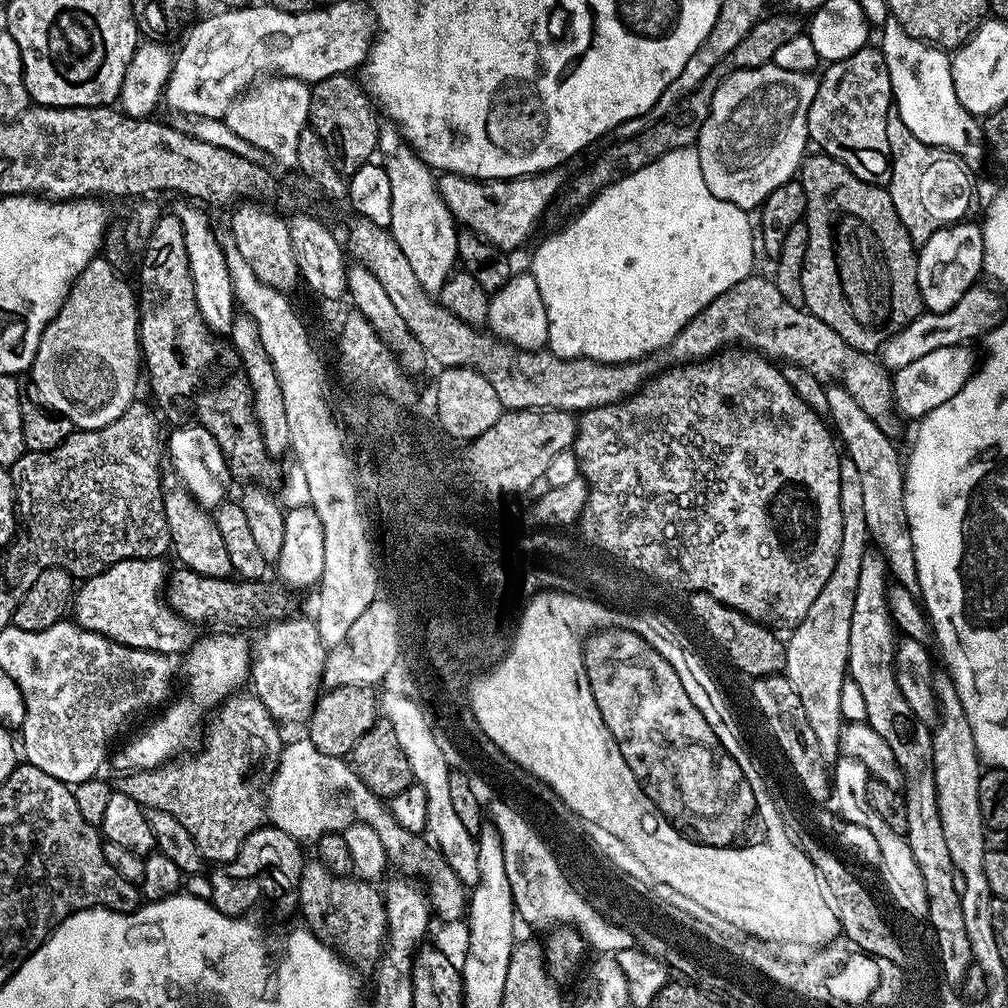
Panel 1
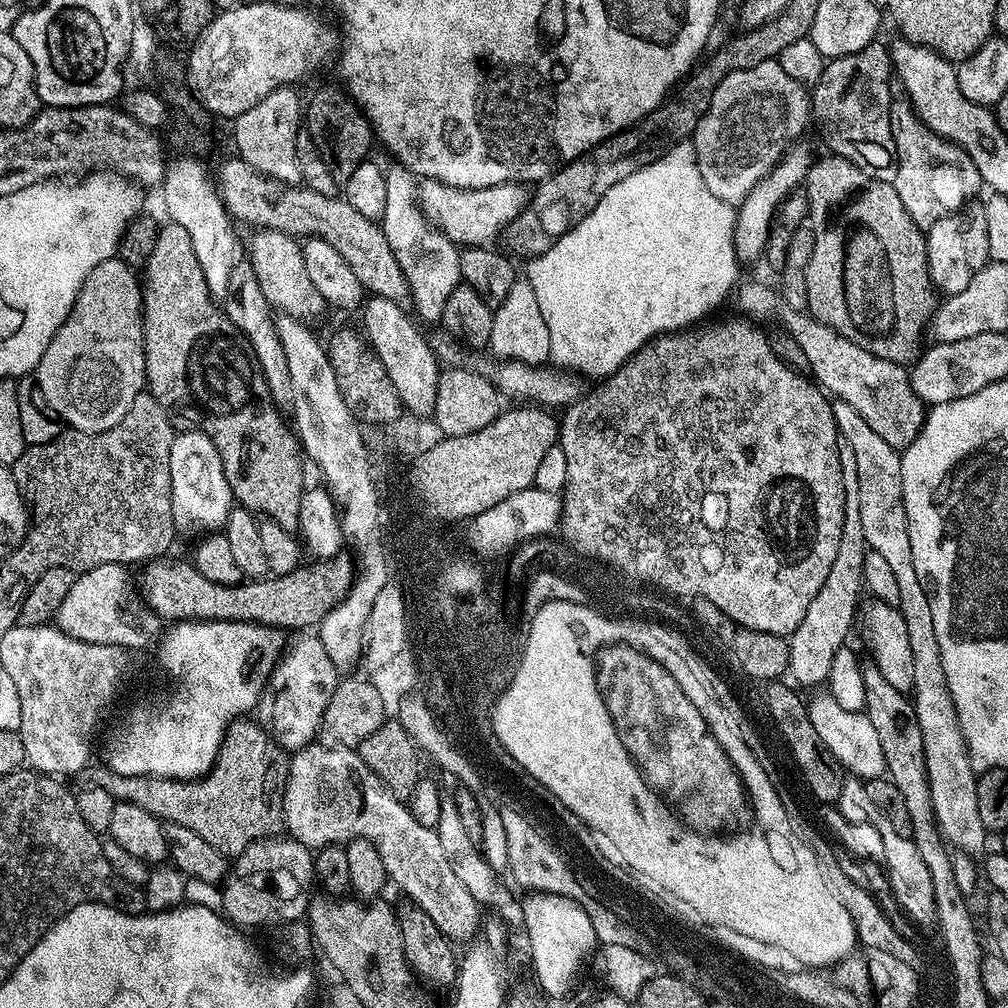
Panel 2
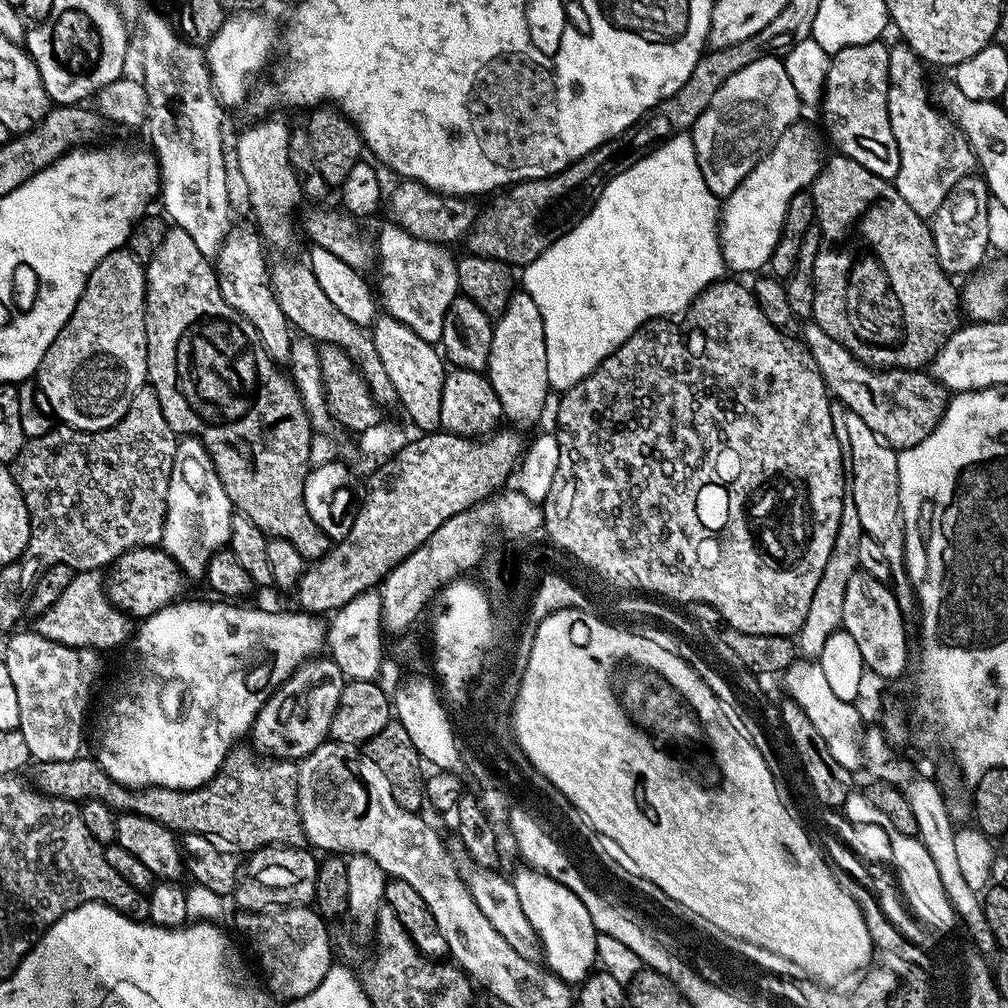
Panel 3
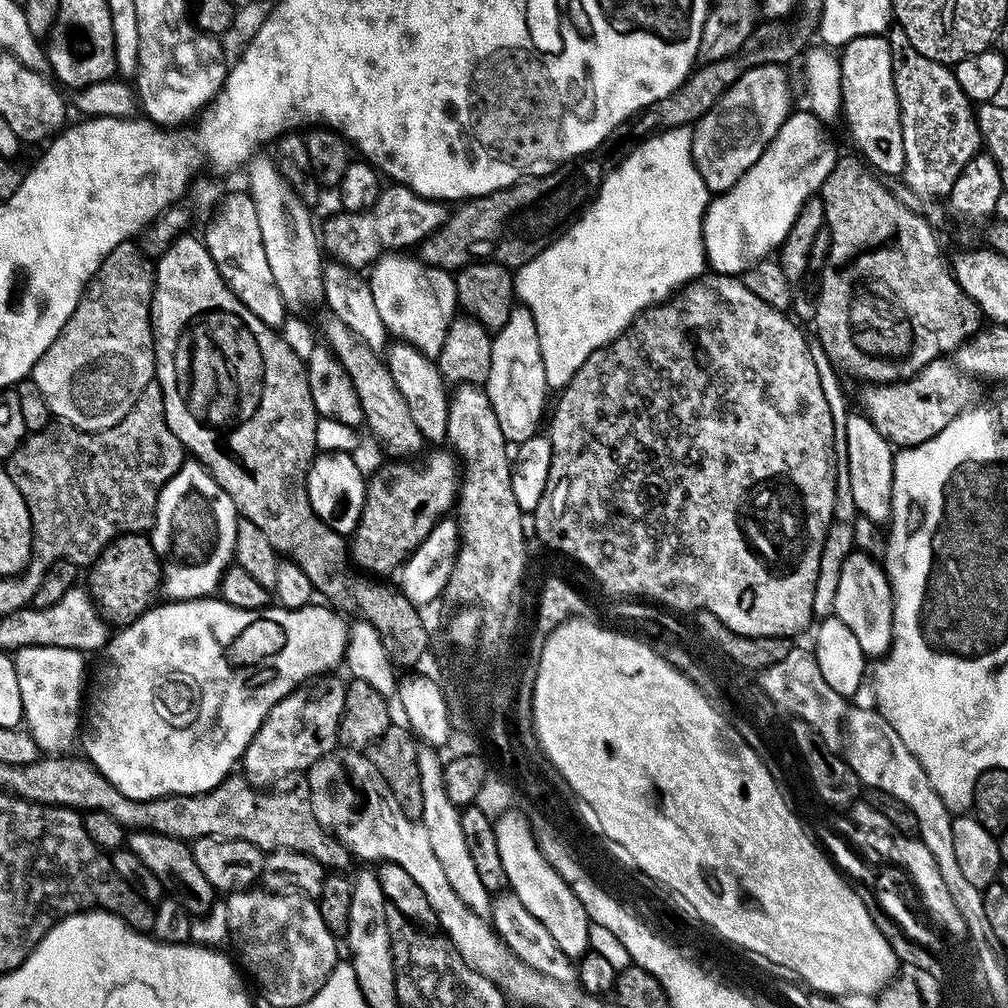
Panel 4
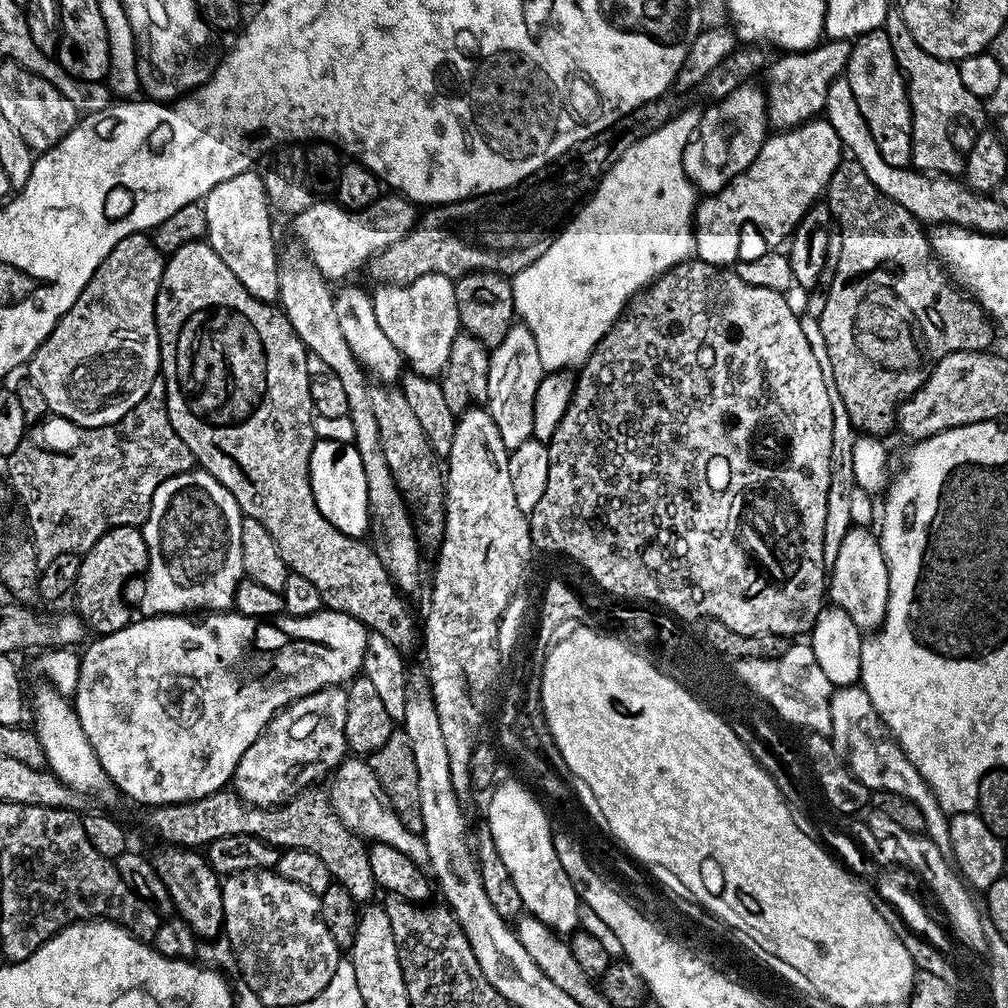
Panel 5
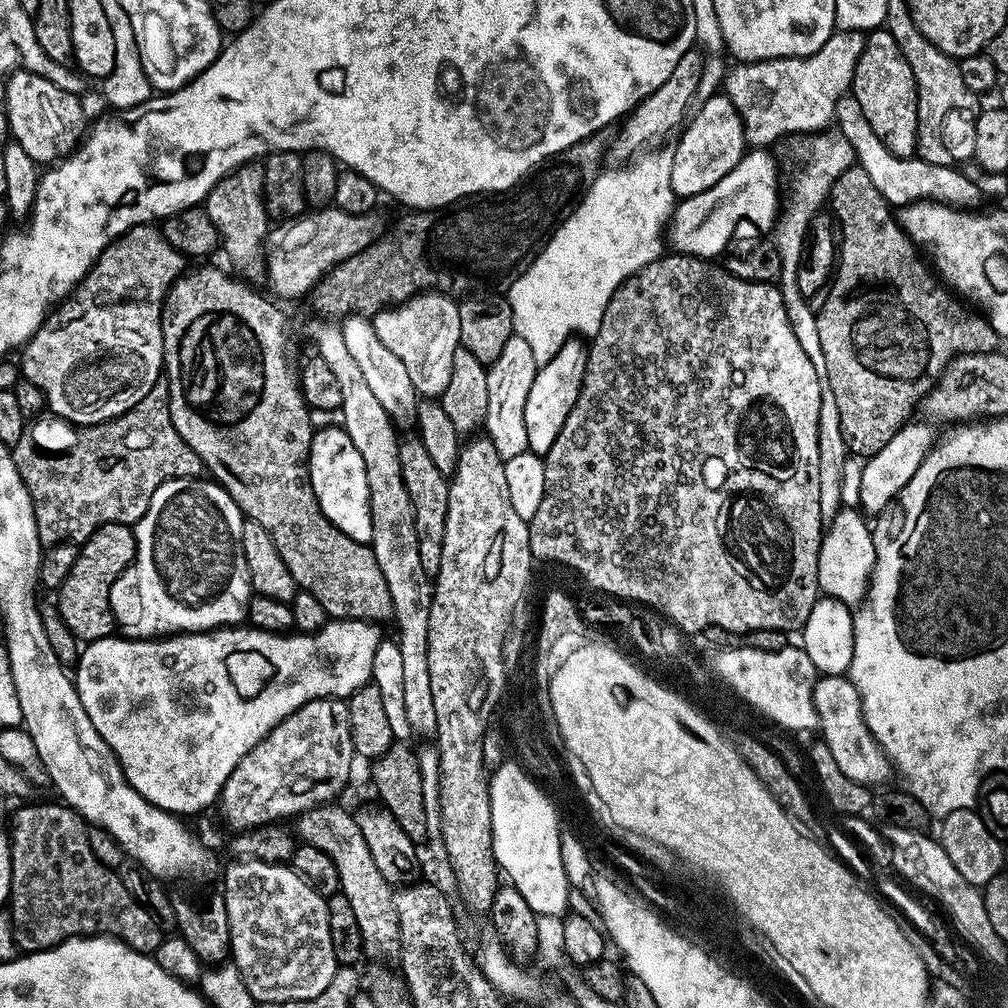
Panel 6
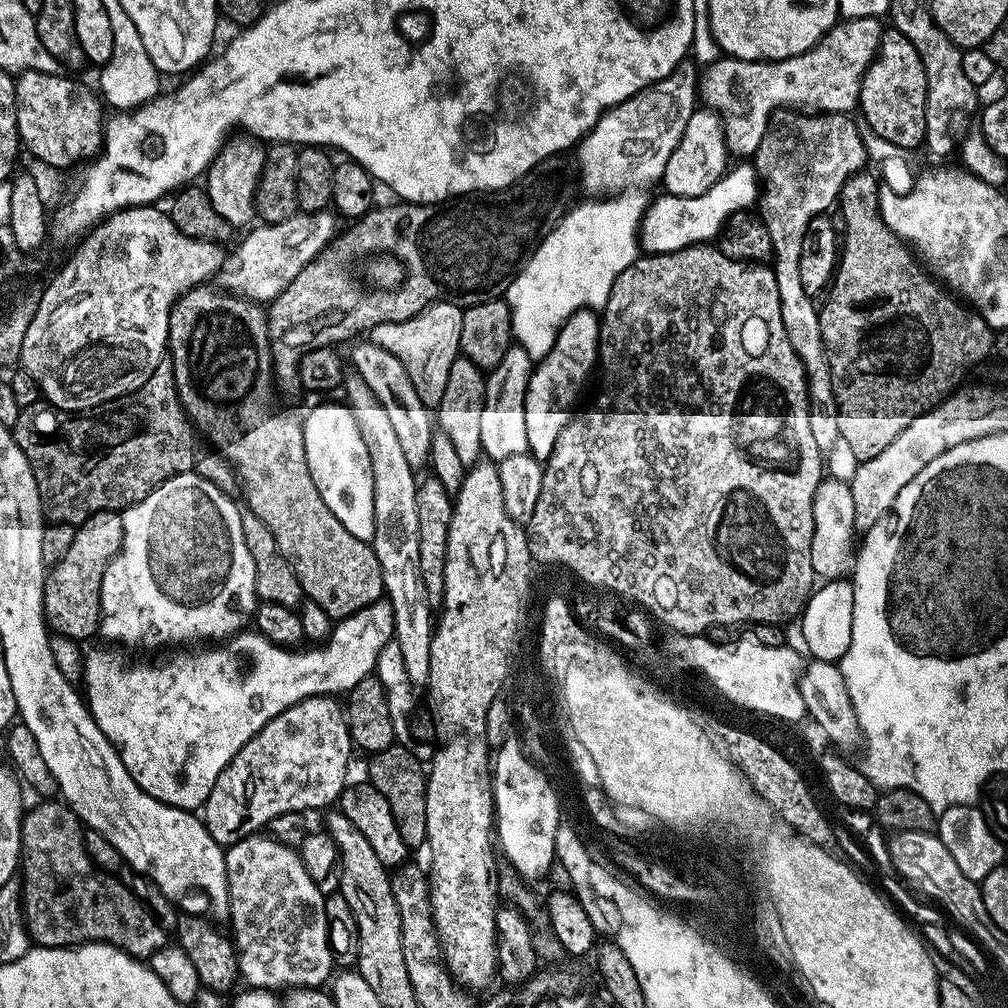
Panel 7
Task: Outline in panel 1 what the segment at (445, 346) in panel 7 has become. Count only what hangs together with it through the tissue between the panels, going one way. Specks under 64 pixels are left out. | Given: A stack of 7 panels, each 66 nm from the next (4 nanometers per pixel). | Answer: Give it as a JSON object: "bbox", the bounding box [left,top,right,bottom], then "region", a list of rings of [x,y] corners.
{"bbox":[379,122,458,294],"region":[[[388,122],[380,129],[379,151],[392,152],[382,160],[386,178],[390,178],[390,222],[388,228],[402,254],[406,254],[418,282],[429,294],[439,293],[457,265],[456,234],[458,225],[453,220],[444,199],[440,197],[437,177],[433,169],[422,162],[404,143],[399,128]]]}

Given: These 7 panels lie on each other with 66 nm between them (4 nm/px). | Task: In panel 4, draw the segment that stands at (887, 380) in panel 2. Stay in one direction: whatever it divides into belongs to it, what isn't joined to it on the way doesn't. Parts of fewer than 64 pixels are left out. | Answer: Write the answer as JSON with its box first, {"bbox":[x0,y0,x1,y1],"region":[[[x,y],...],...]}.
{"bbox":[860,358,982,449],"region":[[[941,358],[927,364],[909,380],[898,380],[895,384],[869,383],[865,387],[868,389],[861,394],[860,400],[864,403],[863,415],[867,416],[868,421],[876,427],[878,434],[887,438],[889,444],[897,449],[913,448],[934,438],[934,434],[946,430],[946,426],[950,426],[950,422],[954,422],[954,418],[958,418],[958,414],[973,407],[981,399],[980,387],[982,384],[979,379],[967,376],[956,367],[951,359]]]}

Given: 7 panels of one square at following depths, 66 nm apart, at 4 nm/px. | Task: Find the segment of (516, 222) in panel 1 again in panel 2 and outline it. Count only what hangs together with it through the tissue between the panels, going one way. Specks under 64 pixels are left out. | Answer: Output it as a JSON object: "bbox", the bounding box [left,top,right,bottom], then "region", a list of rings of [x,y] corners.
{"bbox":[418,179,530,246],"region":[[[421,179],[418,184],[418,203],[420,213],[424,215],[425,220],[437,228],[446,238],[450,238],[452,243],[457,246],[488,246],[493,243],[492,239],[499,237],[504,229],[518,218],[525,206],[528,205],[530,192],[523,183],[513,182],[511,184],[499,184],[498,186],[486,186],[485,188],[459,188],[450,186],[446,182],[437,180]]]}

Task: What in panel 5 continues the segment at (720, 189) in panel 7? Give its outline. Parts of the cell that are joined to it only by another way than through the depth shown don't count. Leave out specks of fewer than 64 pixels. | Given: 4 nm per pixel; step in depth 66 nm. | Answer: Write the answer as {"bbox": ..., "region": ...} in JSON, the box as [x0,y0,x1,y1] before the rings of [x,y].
{"bbox":[695,118,842,265],"region":[[[827,118],[805,120],[791,130],[769,135],[747,169],[737,174],[720,192],[705,195],[697,203],[695,255],[708,264],[735,265],[741,255],[740,231],[744,224],[753,224],[768,246],[779,245],[776,243],[780,239],[791,237],[806,210],[825,195],[830,178],[842,163],[842,152],[840,156],[839,151]]]}

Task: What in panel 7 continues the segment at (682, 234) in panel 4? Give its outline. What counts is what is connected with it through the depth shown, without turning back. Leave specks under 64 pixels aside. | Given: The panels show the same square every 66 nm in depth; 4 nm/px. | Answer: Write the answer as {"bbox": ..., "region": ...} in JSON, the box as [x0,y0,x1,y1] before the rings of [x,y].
{"bbox":[506,188,650,362],"region":[[[625,188],[623,192],[607,198],[588,198],[585,204],[577,203],[545,232],[535,254],[524,261],[524,269],[514,278],[507,290],[506,299],[512,315],[515,343],[524,348],[534,362],[539,362],[546,358],[546,354],[550,354],[562,326],[575,312],[581,312],[584,308],[603,309],[618,274],[622,274],[622,270],[626,270],[626,266],[633,264],[641,255],[640,220],[650,203],[650,196],[644,192],[647,191]]]}

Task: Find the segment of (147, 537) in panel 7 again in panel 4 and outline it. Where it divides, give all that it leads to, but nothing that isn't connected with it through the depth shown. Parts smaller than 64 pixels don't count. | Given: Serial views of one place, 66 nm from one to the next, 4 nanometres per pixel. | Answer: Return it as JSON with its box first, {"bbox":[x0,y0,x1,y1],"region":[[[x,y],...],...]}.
{"bbox":[150,462,238,601],"region":[[[185,462],[180,469],[172,475],[162,486],[160,491],[160,497],[156,503],[156,517],[152,523],[150,529],[150,539],[154,550],[160,556],[160,562],[162,565],[162,592],[169,601],[174,600],[203,600],[211,597],[213,593],[219,589],[220,579],[224,576],[224,571],[233,563],[236,555],[236,522],[238,519],[238,513],[234,502],[230,498],[230,494],[226,494],[226,490],[222,490],[222,486],[218,486],[218,482],[214,482],[214,478],[209,472],[203,468],[198,462]]]}

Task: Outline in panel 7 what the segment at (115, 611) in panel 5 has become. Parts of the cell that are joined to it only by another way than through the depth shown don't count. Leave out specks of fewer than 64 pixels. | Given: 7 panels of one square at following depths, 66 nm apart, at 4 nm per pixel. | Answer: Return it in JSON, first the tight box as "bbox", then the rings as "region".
{"bbox":[44,510,122,642],"region":[[[109,510],[96,512],[86,518],[76,528],[74,542],[70,542],[70,550],[62,554],[57,564],[51,565],[44,581],[44,619],[55,635],[65,636],[71,640],[87,642],[97,635],[100,626],[100,591],[102,590],[102,574],[106,574],[106,566],[120,553],[122,546],[122,515],[119,511]]]}

